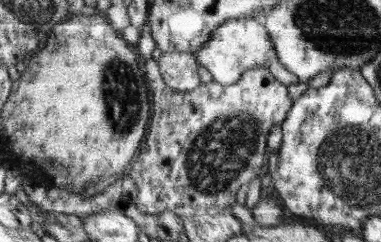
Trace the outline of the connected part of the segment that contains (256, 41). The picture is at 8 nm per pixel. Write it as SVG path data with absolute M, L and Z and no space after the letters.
M259 18L229 19L217 28L211 39L195 54L199 64L212 75L214 81L223 85L236 84L248 70L262 67L267 54L274 50L267 26Z

